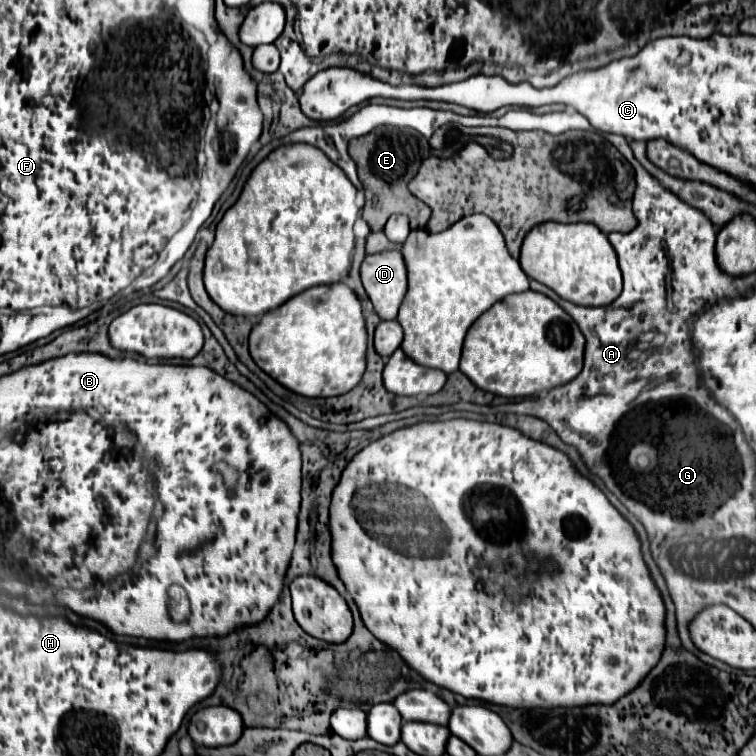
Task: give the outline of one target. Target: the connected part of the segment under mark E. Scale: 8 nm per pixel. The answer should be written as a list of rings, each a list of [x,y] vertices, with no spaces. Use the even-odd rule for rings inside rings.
[[[379,126],[373,132],[351,140],[349,142],[349,156],[357,164],[359,180],[365,188],[365,206],[363,206],[363,218],[369,224],[371,232],[383,230],[385,222],[389,220],[391,214],[405,214],[409,216],[411,230],[425,228],[429,220],[429,206],[417,200],[409,190],[407,184],[411,178],[415,178],[419,166],[421,166],[421,156],[419,156],[419,140],[417,132],[411,128],[393,128],[393,126]]]

